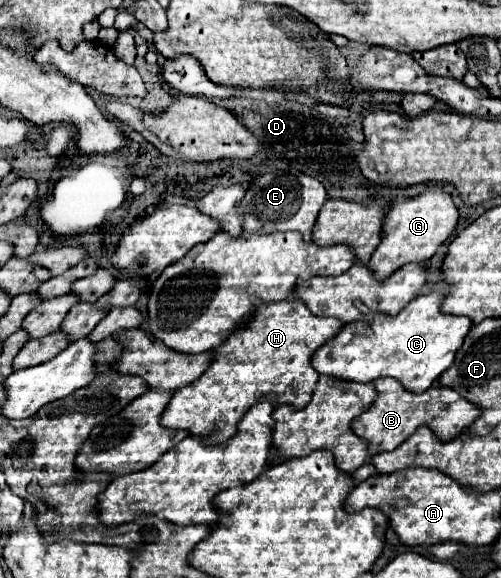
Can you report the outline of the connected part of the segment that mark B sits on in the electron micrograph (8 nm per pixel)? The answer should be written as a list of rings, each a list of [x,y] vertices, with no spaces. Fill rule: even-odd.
[[[393,377],[377,379],[373,381],[373,387],[377,389],[379,397],[367,411],[363,411],[353,421],[353,431],[369,443],[371,455],[377,455],[381,451],[393,451],[393,447],[401,445],[421,425],[433,427],[433,431],[437,431],[437,437],[441,439],[451,439],[451,435],[463,433],[481,415],[481,407],[463,399],[451,387],[433,385],[423,393],[411,393]]]

